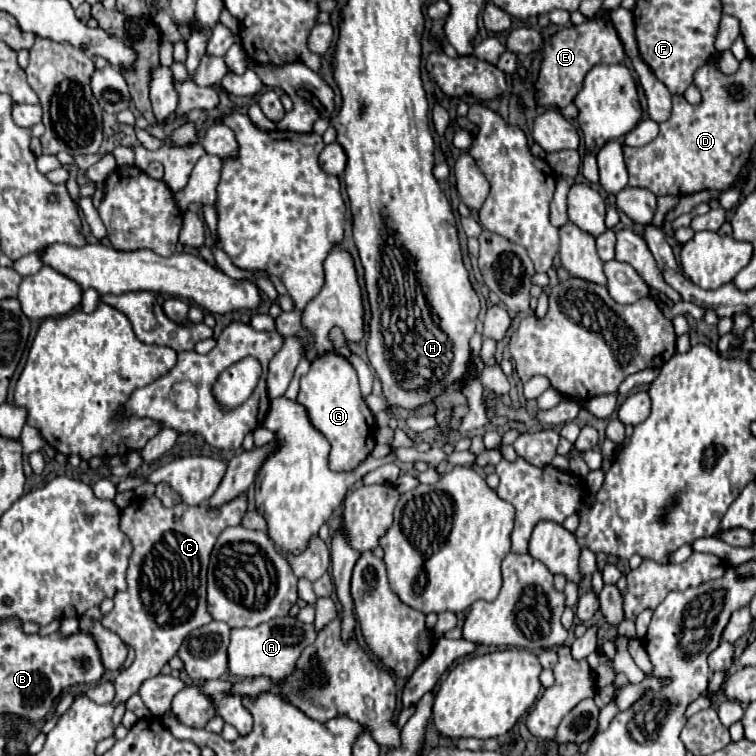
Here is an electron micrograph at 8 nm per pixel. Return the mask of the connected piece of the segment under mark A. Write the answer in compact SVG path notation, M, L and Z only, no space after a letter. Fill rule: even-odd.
M284 616L264 622L256 628L232 628L230 630L230 644L228 644L228 670L240 678L254 678L254 676L268 676L274 680L286 678L292 674L294 664L302 650L312 644L316 638L314 624L298 622L296 618Z

